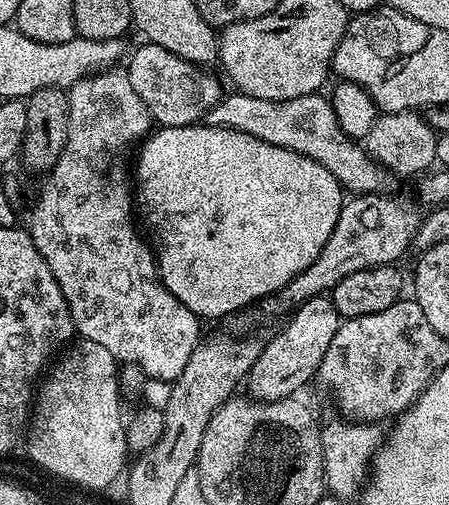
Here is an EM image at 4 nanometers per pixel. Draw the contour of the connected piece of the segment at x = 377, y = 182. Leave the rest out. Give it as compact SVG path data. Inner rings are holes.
M227 92L217 104L213 104L213 108L209 108L205 122L206 125L217 128L228 126L240 130L269 144L277 144L281 148L290 148L293 152L304 154L309 160L317 160L317 164L333 172L344 191L355 196L379 194L387 178L389 179L388 171L384 170L356 139L348 138L345 132L341 132L341 124L337 124L337 116L330 101L322 93L278 102L257 100L253 96L238 92Z

